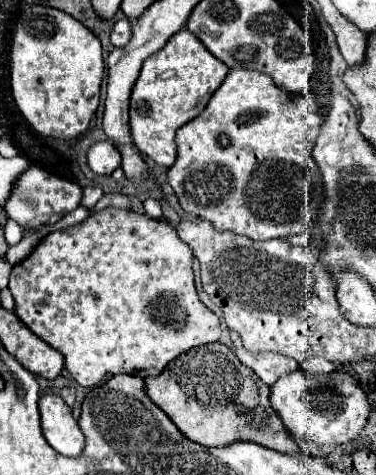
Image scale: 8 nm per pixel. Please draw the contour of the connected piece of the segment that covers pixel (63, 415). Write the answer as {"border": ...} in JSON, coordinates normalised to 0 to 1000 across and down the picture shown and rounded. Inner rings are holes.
{"border":[[[112,827],[101,857],[112,882],[112,912],[122,928],[176,962],[213,958],[223,916],[207,903],[207,891],[191,878],[186,857],[165,844],[165,836],[144,827]]]}

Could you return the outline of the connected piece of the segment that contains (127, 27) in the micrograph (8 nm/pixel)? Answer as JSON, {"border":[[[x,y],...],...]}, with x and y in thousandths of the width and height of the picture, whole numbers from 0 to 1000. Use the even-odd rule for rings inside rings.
{"border":[[[309,44],[303,57],[298,57],[298,69],[293,69],[293,86],[303,99],[330,99],[340,86],[346,86],[346,74],[351,74],[351,53],[346,44]]]}

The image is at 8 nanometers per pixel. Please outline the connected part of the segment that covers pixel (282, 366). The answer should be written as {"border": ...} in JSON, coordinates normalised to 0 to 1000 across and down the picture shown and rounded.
{"border":[[[628,726],[622,739],[628,739],[633,756],[654,773],[665,773],[707,811],[734,806],[745,789],[755,789],[755,785],[782,781],[782,777],[798,773],[793,760],[761,756],[755,747],[739,747],[739,743],[665,743],[644,726]]]}

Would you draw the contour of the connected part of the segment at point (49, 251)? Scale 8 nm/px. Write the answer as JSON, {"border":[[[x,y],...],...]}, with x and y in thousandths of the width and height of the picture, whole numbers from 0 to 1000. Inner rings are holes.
{"border":[[[287,436],[287,440],[271,440],[271,444],[250,444],[250,453],[239,453],[218,474],[197,474],[197,478],[170,482],[170,486],[144,486],[144,491],[122,495],[64,549],[37,558],[21,608],[27,608],[27,617],[32,617],[37,634],[43,634],[37,659],[48,663],[48,672],[80,697],[90,697],[90,705],[101,705],[133,731],[154,735],[170,747],[170,773],[202,798],[202,806],[213,806],[223,815],[245,815],[245,811],[271,806],[277,794],[314,789],[314,785],[346,785],[346,789],[367,789],[367,794],[383,798],[383,794],[426,789],[431,777],[457,756],[468,756],[479,743],[489,743],[489,739],[500,739],[511,731],[527,731],[527,726],[569,722],[569,718],[585,714],[580,663],[569,655],[559,655],[532,634],[532,625],[521,617],[516,575],[511,575],[511,545],[516,545],[516,533],[511,533],[505,516],[489,512],[468,495],[468,486],[457,482],[457,474],[447,465],[436,465],[436,461],[431,465],[410,465],[410,461],[394,461],[388,453],[372,453],[372,448],[356,448],[356,444]]]}

